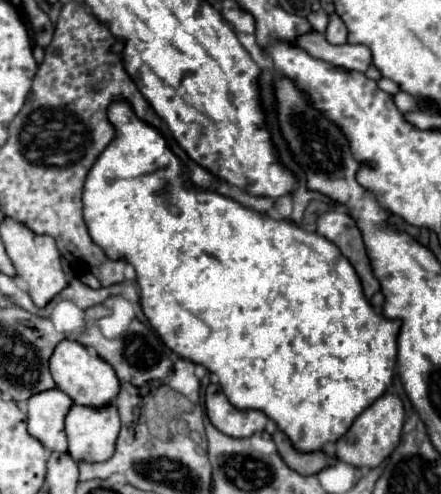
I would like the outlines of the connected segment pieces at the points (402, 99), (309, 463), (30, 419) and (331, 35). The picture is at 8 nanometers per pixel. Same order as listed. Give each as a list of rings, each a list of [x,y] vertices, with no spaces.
[[[399,91],[397,95],[393,95],[393,101],[395,101],[395,105],[399,107],[399,111],[413,111],[413,109],[417,109],[417,103],[415,103],[415,99],[413,97],[409,97],[409,93],[403,93],[403,91]]]
[[[277,429],[271,437],[273,437],[275,445],[277,445],[277,451],[279,451],[281,459],[283,459],[293,471],[297,471],[297,473],[301,473],[301,475],[315,475],[315,473],[319,473],[321,469],[325,469],[325,467],[329,467],[329,465],[333,465],[333,463],[337,461],[335,457],[329,457],[329,455],[323,453],[323,451],[319,451],[319,453],[305,453],[305,455],[297,453],[297,451],[293,449],[293,445],[289,443],[289,439],[285,437],[285,433],[279,431],[279,429]]]
[[[47,389],[27,399],[27,427],[51,451],[67,451],[67,435],[63,429],[65,413],[69,411],[71,397],[61,389]]]
[[[331,13],[329,15],[329,25],[327,25],[327,39],[333,43],[333,45],[339,45],[345,41],[345,35],[341,35],[343,39],[339,39],[339,15],[337,13]]]

